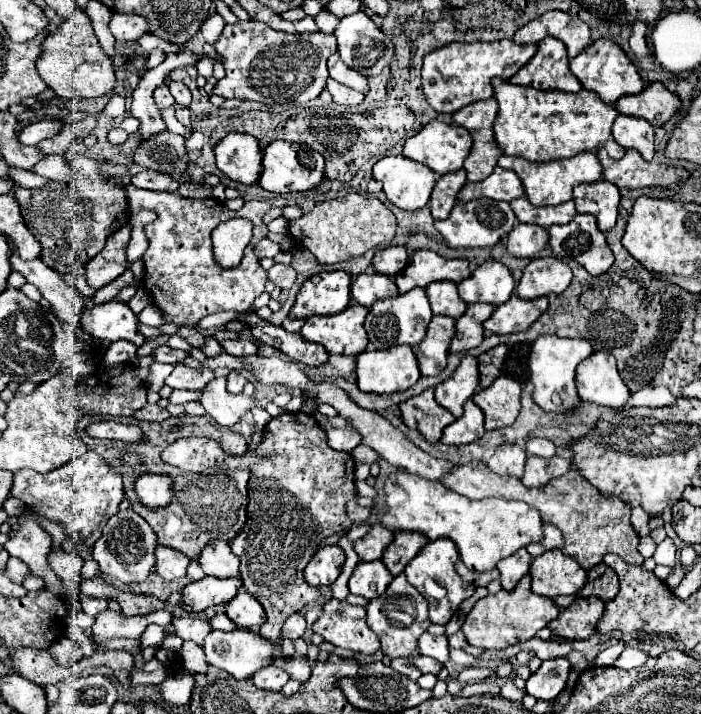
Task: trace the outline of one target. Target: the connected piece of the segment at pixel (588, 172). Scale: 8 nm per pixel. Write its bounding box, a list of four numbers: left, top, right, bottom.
[498,152,602,206]

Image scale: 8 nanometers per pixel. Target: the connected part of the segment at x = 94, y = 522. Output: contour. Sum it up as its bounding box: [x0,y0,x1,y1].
[10,452,124,548]

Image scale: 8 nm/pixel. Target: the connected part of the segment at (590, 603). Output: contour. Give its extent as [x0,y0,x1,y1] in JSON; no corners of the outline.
[548,598,604,640]

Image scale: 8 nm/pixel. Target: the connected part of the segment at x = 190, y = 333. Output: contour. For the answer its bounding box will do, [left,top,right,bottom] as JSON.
[176,326,204,348]

